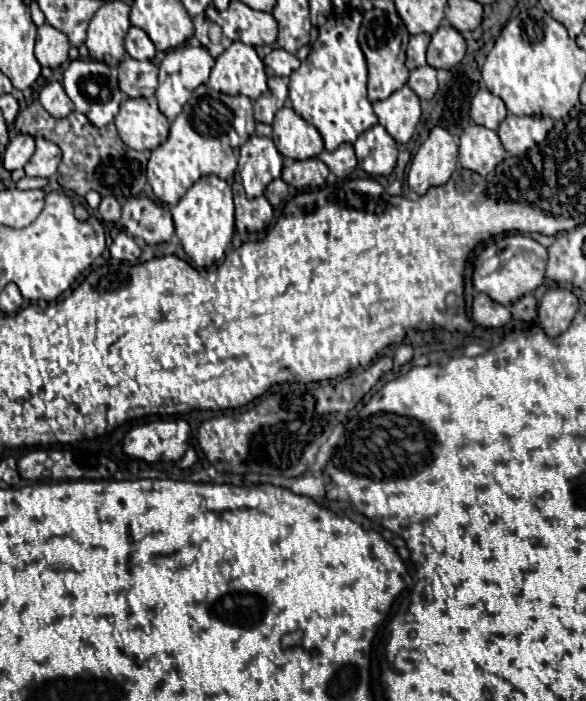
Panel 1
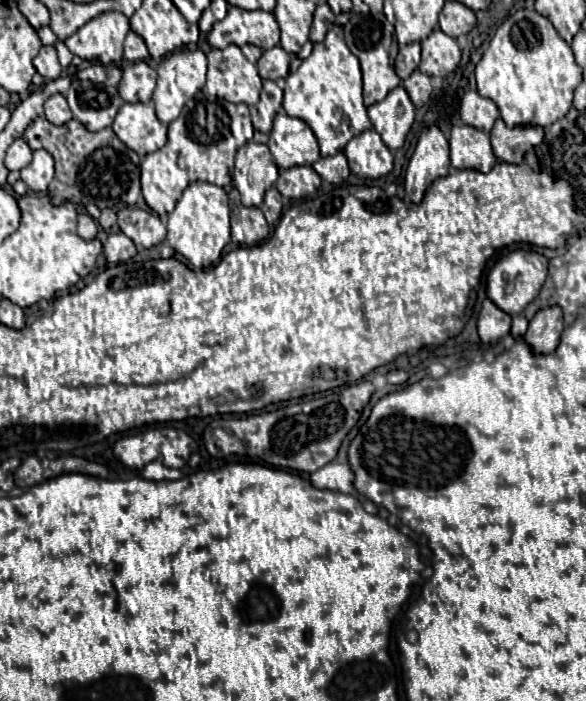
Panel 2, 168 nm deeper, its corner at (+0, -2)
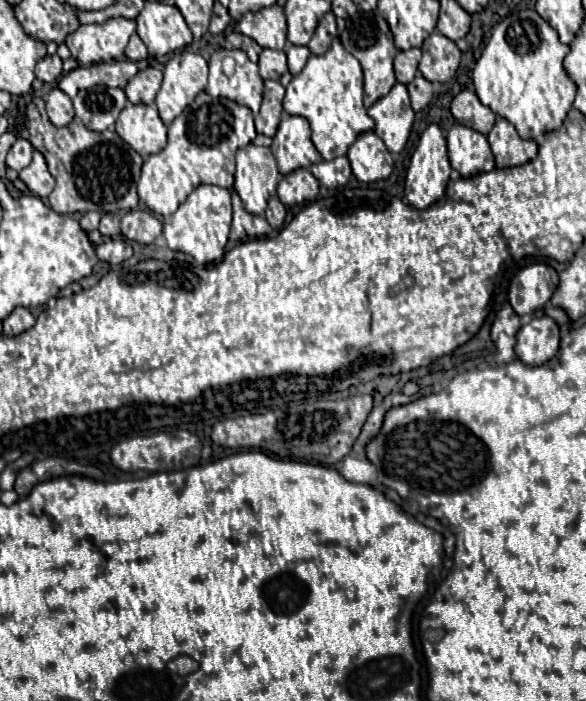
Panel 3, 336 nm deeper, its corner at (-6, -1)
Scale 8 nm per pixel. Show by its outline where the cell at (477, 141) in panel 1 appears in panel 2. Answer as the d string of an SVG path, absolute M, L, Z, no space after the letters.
M454 126L450 136L450 160L454 168L490 172L496 164L496 156L490 146L490 136L474 126Z

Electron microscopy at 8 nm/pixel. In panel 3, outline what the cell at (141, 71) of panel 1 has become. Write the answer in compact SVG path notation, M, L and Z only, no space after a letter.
M146 67L138 71L136 77L132 77L132 81L128 81L124 91L130 103L154 105L154 97L160 89L160 83L162 83L162 71L156 67Z

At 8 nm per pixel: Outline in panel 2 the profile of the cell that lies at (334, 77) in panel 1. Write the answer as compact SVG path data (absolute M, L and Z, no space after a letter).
M334 24L326 38L314 44L312 54L302 60L300 68L286 78L284 86L284 110L292 118L304 120L320 144L322 156L332 156L350 142L352 136L370 130L364 98L362 98L362 72L358 58L348 50L344 42L344 28Z

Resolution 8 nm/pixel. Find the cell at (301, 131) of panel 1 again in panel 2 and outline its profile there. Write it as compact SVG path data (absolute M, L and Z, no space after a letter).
M286 112L276 114L268 148L280 168L314 164L320 158L318 140L310 126L300 118L290 118Z

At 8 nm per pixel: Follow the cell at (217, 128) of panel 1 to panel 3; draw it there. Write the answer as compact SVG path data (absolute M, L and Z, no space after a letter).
M225 98L221 99L221 103L224 105L222 119L212 119L208 107L196 111L186 109L182 115L178 115L168 127L168 145L144 161L142 177L138 181L138 195L156 215L172 215L186 201L192 189L202 183L212 183L226 189L232 187L234 153L252 143L257 132L248 107Z

